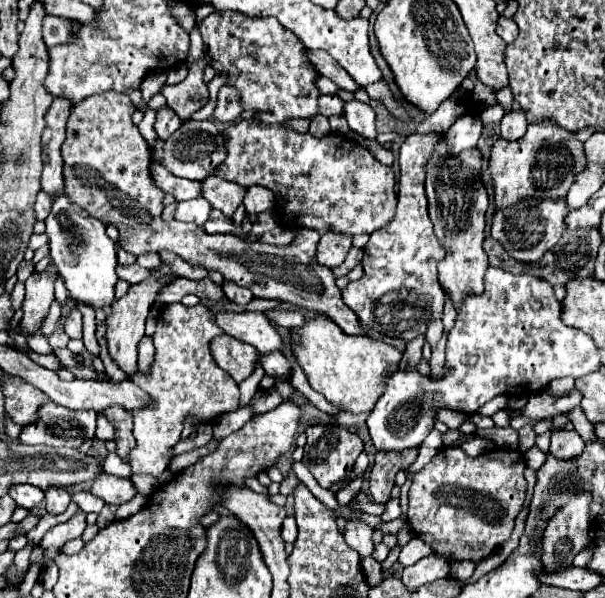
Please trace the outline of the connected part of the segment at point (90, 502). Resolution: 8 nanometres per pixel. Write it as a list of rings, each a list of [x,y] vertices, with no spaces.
[[[79,491],[71,494],[71,501],[77,503],[79,507],[88,513],[99,513],[105,506],[105,502],[90,493],[90,491]]]

